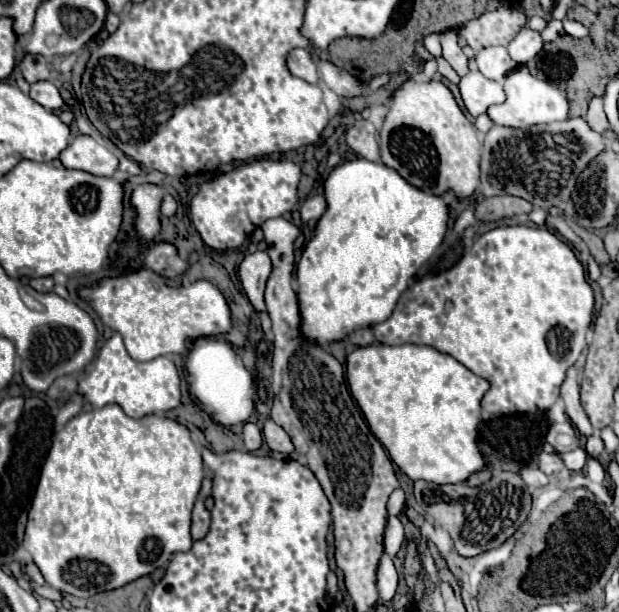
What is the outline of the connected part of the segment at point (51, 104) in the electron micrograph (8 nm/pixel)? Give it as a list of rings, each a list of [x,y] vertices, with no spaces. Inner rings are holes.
[[[37,81],[31,85],[29,97],[35,99],[39,105],[43,105],[49,111],[57,111],[63,105],[63,99],[59,95],[59,89],[51,81]]]

